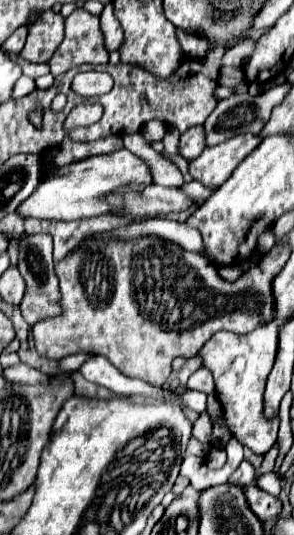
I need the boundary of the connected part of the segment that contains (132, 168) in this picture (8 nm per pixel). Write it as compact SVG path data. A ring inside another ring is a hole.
M119 149L107 155L95 155L91 159L81 159L59 169L49 171L39 183L39 187L17 207L21 217L35 217L35 219L59 219L59 221L73 221L83 217L105 215L111 207L101 199L103 193L113 191L123 183L151 183L151 175L147 165L135 157L127 149Z

